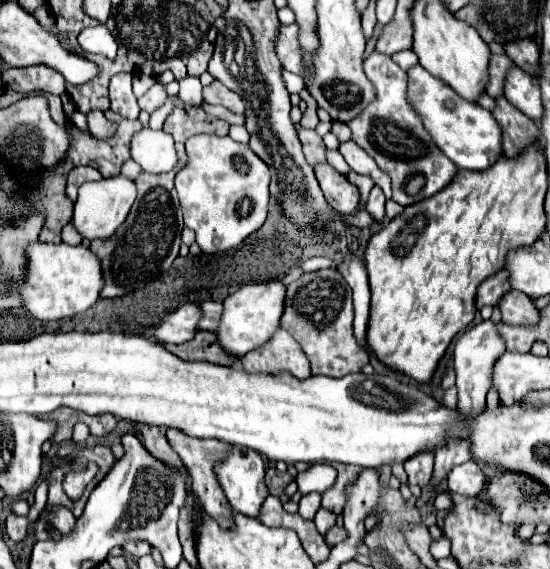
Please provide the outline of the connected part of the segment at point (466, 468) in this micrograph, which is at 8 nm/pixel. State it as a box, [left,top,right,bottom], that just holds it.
[447,460,487,496]

